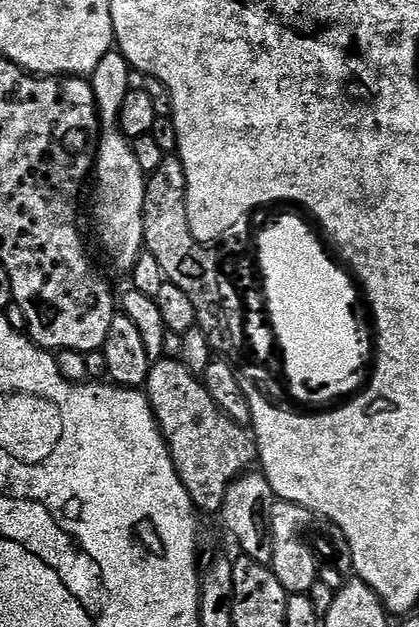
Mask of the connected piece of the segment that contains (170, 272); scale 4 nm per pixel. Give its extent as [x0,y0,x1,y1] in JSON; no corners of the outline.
[143,156,230,347]

